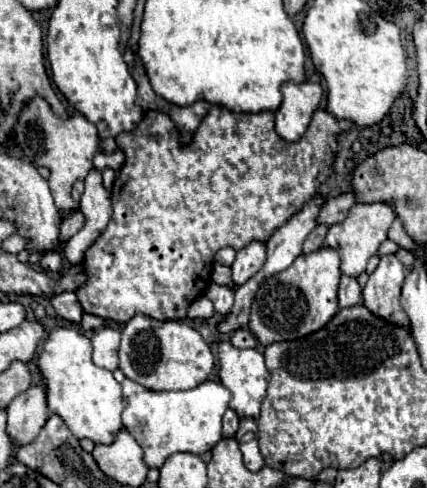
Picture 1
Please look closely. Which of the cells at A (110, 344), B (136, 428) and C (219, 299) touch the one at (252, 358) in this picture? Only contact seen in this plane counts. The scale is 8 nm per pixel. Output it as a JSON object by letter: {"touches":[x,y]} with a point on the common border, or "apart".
{"A":"apart","B":{"touches":[227,390]},"C":"apart"}

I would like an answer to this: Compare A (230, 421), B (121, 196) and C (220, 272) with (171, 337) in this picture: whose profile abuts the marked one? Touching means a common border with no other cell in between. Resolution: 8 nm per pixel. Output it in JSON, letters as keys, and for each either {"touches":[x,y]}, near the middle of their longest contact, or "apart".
{"A":"apart","B":{"touches":[153,318]},"C":"apart"}

